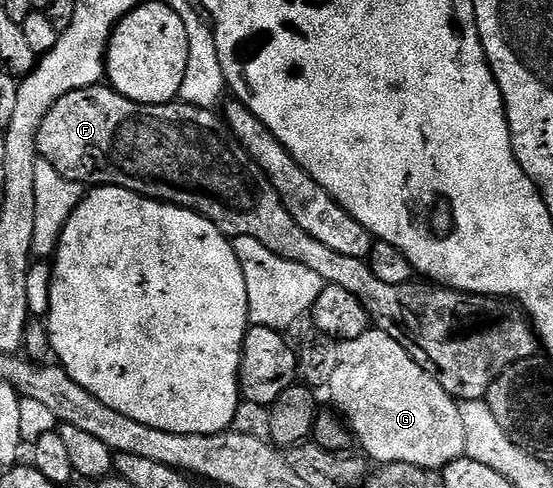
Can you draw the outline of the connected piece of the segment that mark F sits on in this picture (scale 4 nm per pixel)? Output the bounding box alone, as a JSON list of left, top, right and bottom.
[37,83,537,402]

